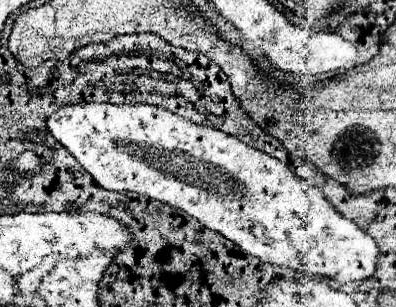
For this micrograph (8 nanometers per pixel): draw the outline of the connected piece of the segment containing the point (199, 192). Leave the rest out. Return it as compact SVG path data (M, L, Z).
M79 102L79 104L67 104L67 106L61 106L53 116L47 118L47 128L51 132L51 136L63 144L71 154L73 158L93 176L95 184L99 184L101 188L105 190L113 190L113 192L135 192L135 194L141 194L141 196L147 196L151 200L159 200L159 202L165 202L165 204L171 204L175 208L181 208L185 210L189 216L197 218L205 228L209 230L215 230L215 232L221 232L221 236L225 236L227 240L235 242L237 246L243 248L243 252L259 258L261 262L269 262L269 264L277 264L277 266L285 266L285 268L293 268L301 274L307 274L307 276L325 276L325 278L333 278L337 282L353 282L353 280L367 280L375 274L375 268L377 268L377 256L379 256L379 246L375 244L375 240L363 232L355 222L347 220L345 216L341 216L327 200L325 196L321 194L321 190L317 186L313 186L311 182L295 176L287 164L283 164L281 160L269 156L269 154L263 154L247 144L243 144L241 140L237 140L235 136L229 136L225 132L219 132L215 128L207 128L207 126L199 126L199 124L191 124L187 118L181 118L177 114L171 114L169 110L165 108L159 108L159 106L151 106L151 104L111 104L111 106L99 106L99 104L87 104L87 102Z

